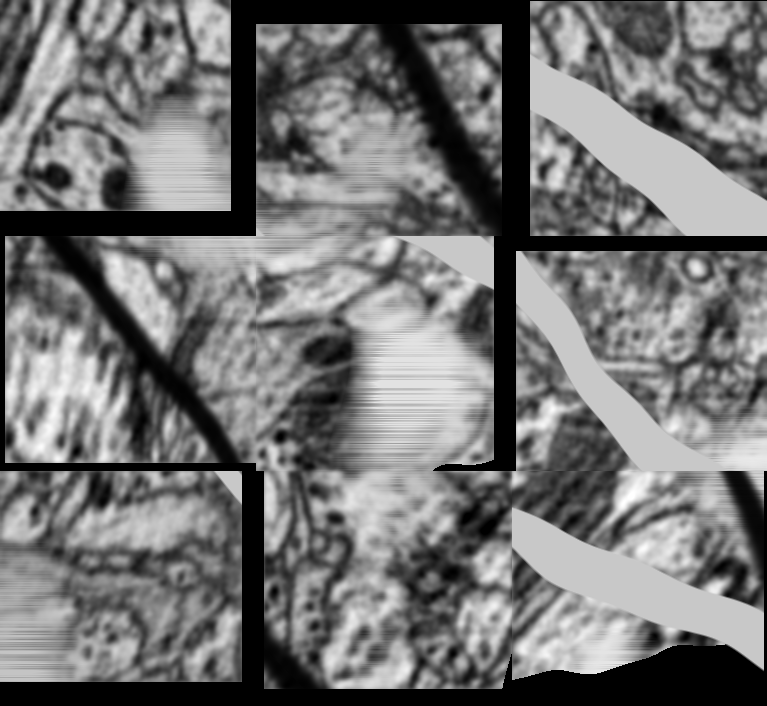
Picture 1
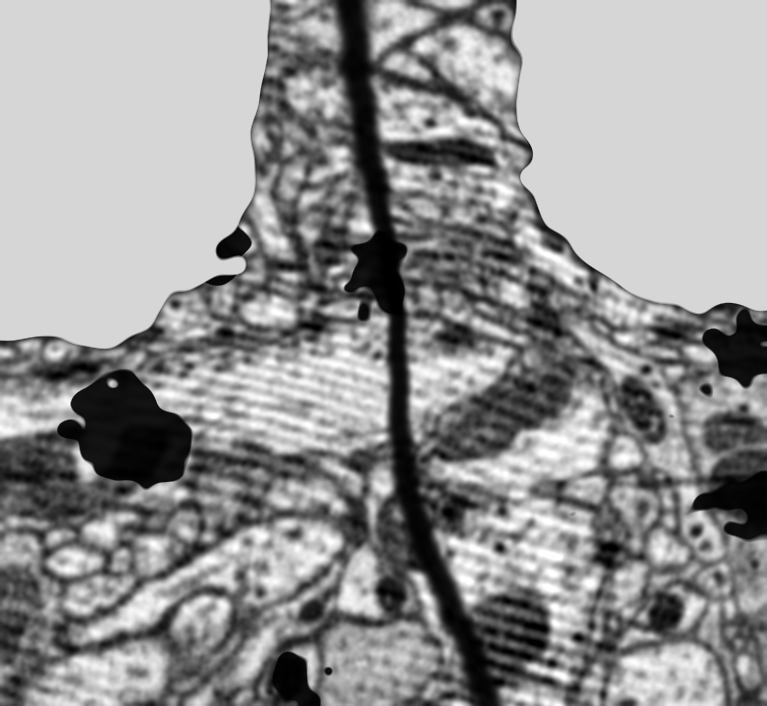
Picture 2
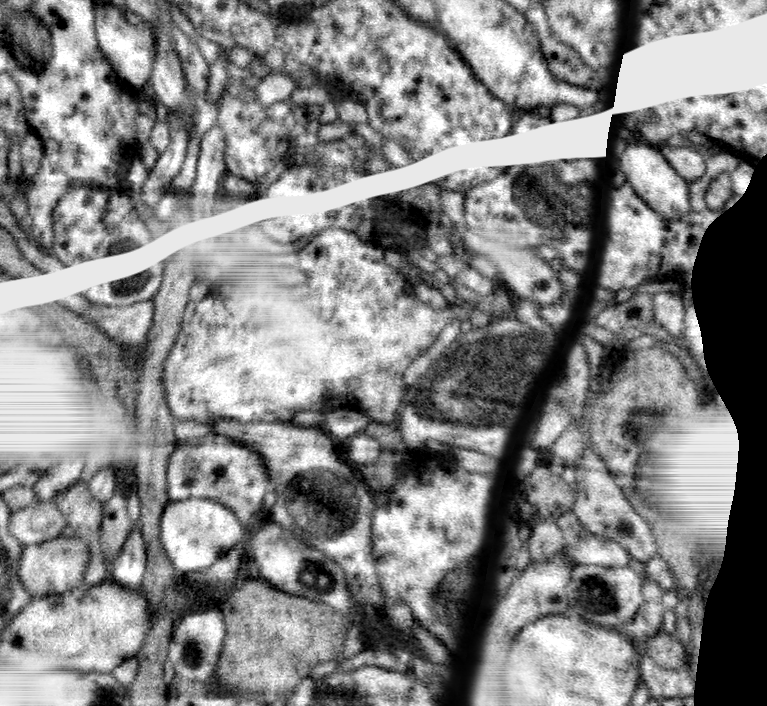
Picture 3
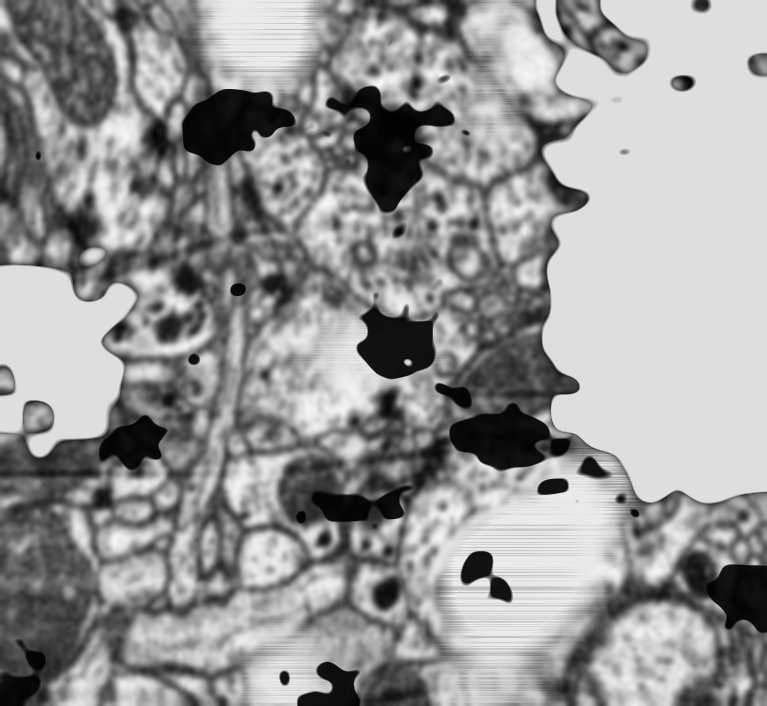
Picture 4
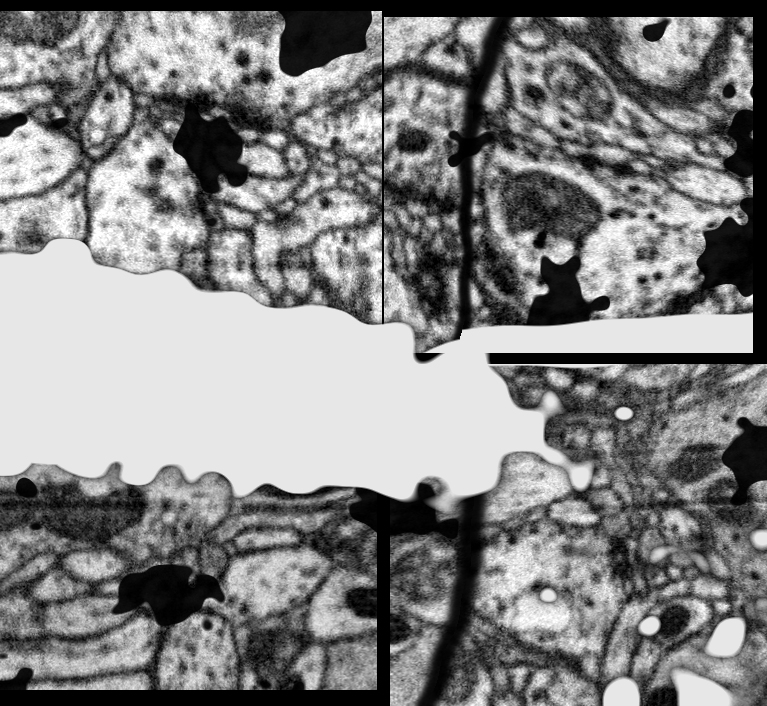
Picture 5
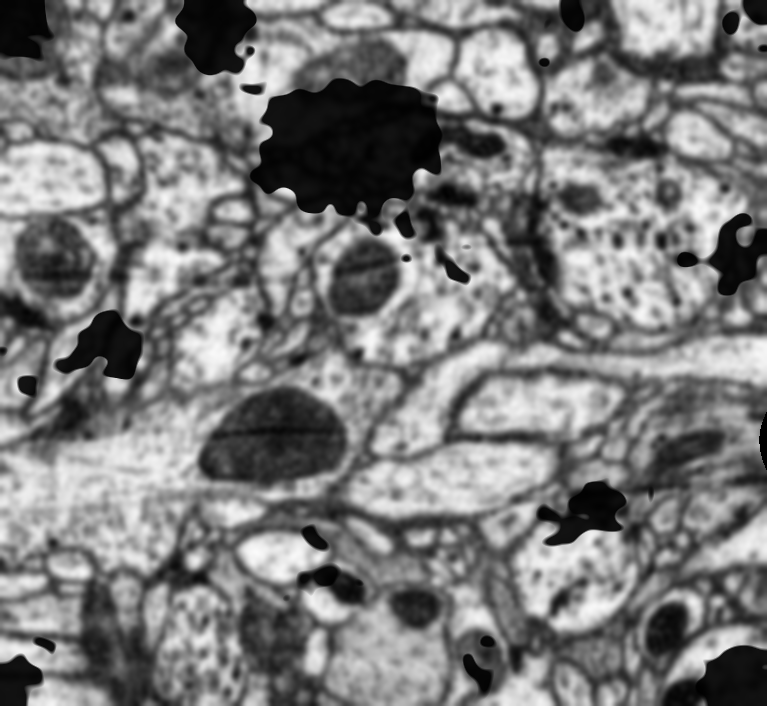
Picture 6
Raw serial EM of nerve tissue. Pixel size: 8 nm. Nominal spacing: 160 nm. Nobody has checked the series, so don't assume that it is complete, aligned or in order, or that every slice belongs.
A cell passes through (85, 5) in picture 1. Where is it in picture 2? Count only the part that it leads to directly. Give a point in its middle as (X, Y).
(90, 597)

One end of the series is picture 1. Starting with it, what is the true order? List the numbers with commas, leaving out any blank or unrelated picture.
1, 4, 3, 2, 5, 6

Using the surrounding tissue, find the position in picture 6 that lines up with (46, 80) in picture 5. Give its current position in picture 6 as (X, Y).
(37, 103)

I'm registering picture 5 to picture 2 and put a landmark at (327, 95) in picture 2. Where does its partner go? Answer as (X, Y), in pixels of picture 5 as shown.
(304, 109)

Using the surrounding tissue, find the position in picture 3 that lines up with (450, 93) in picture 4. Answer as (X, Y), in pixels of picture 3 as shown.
(430, 76)

